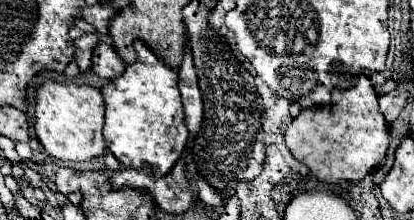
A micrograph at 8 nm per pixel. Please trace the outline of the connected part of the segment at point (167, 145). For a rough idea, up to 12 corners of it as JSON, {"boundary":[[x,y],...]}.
{"boundary":[[136,40],[100,88],[120,164],[162,174],[188,140],[178,72]]}

